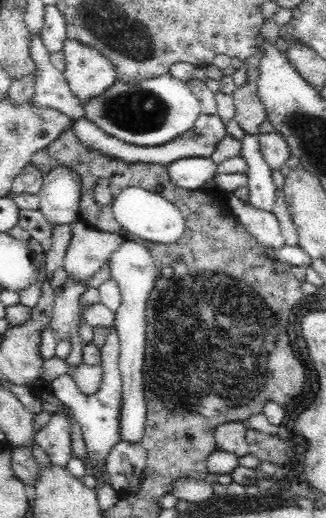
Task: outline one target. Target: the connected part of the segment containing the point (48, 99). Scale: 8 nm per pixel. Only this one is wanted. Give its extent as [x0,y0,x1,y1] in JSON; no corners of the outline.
[29,34,84,119]

